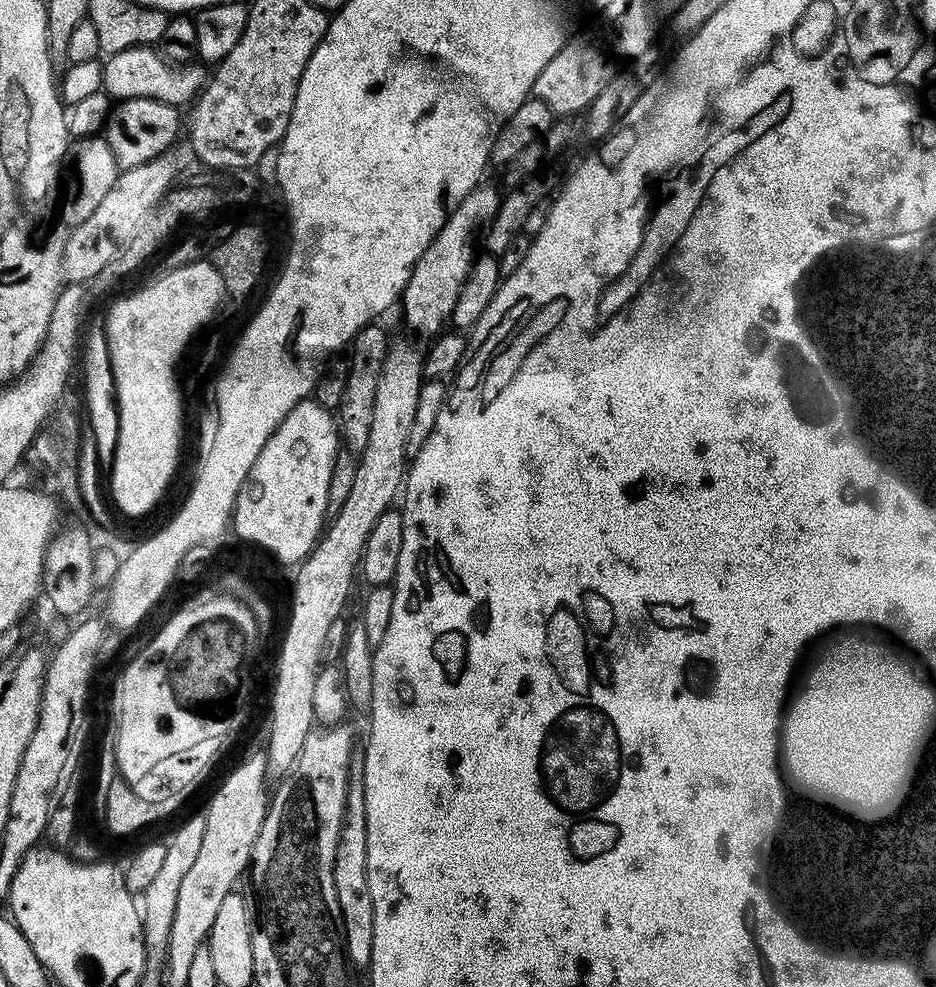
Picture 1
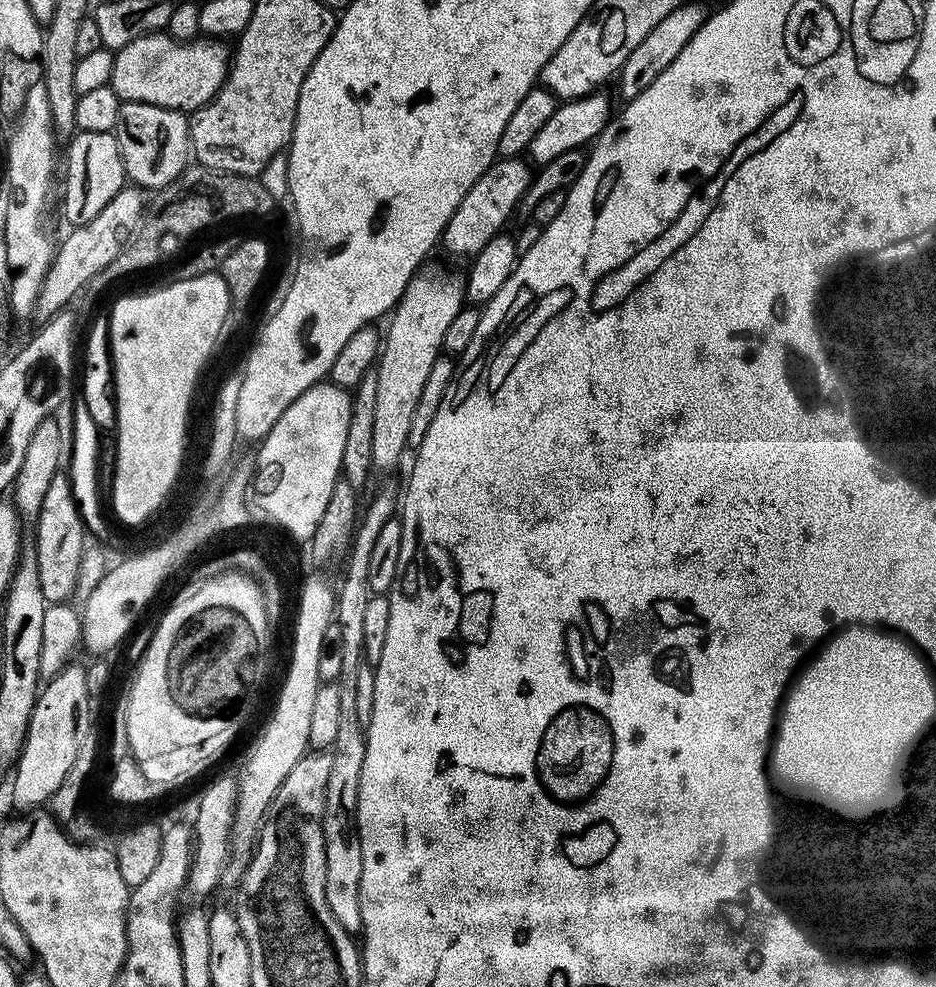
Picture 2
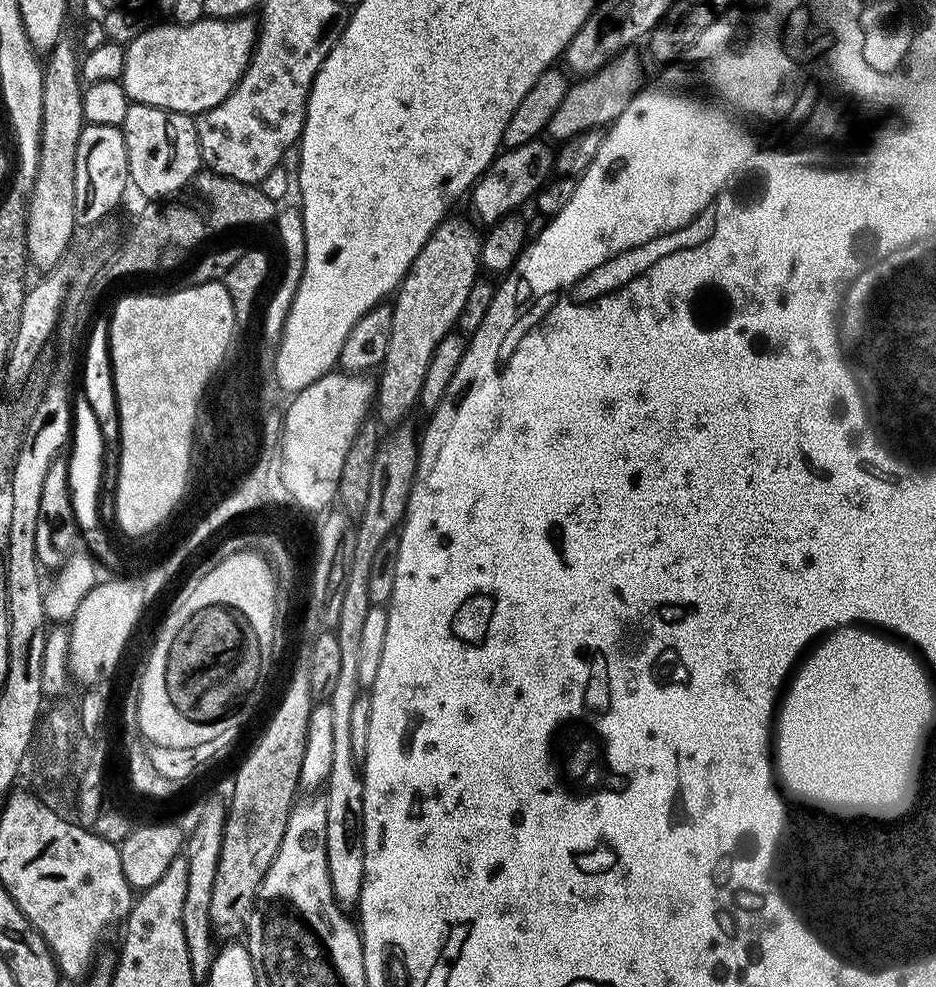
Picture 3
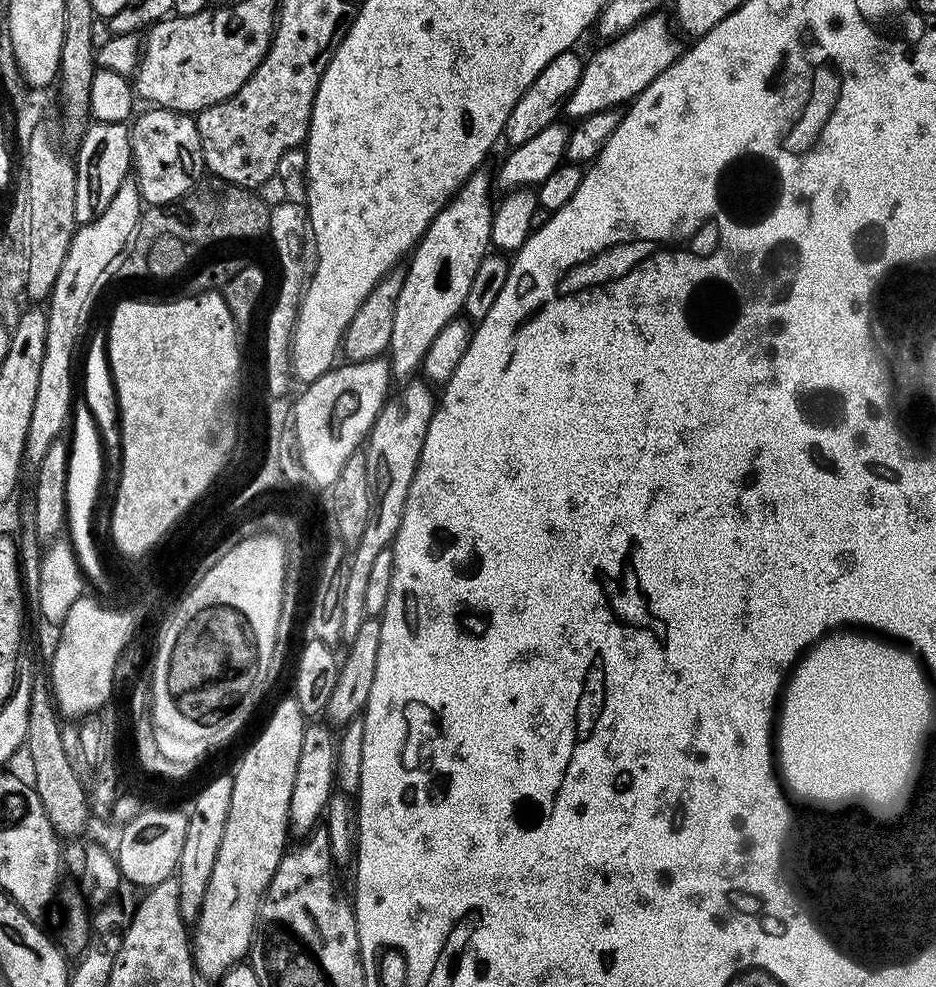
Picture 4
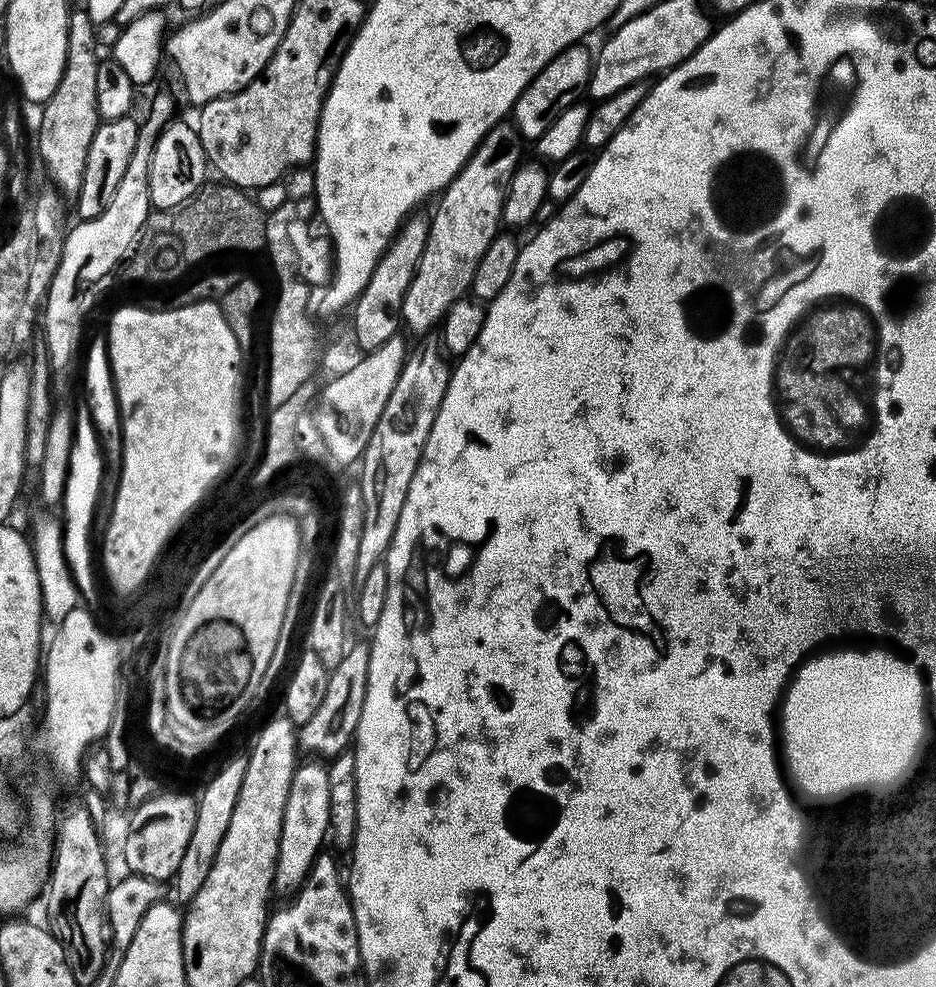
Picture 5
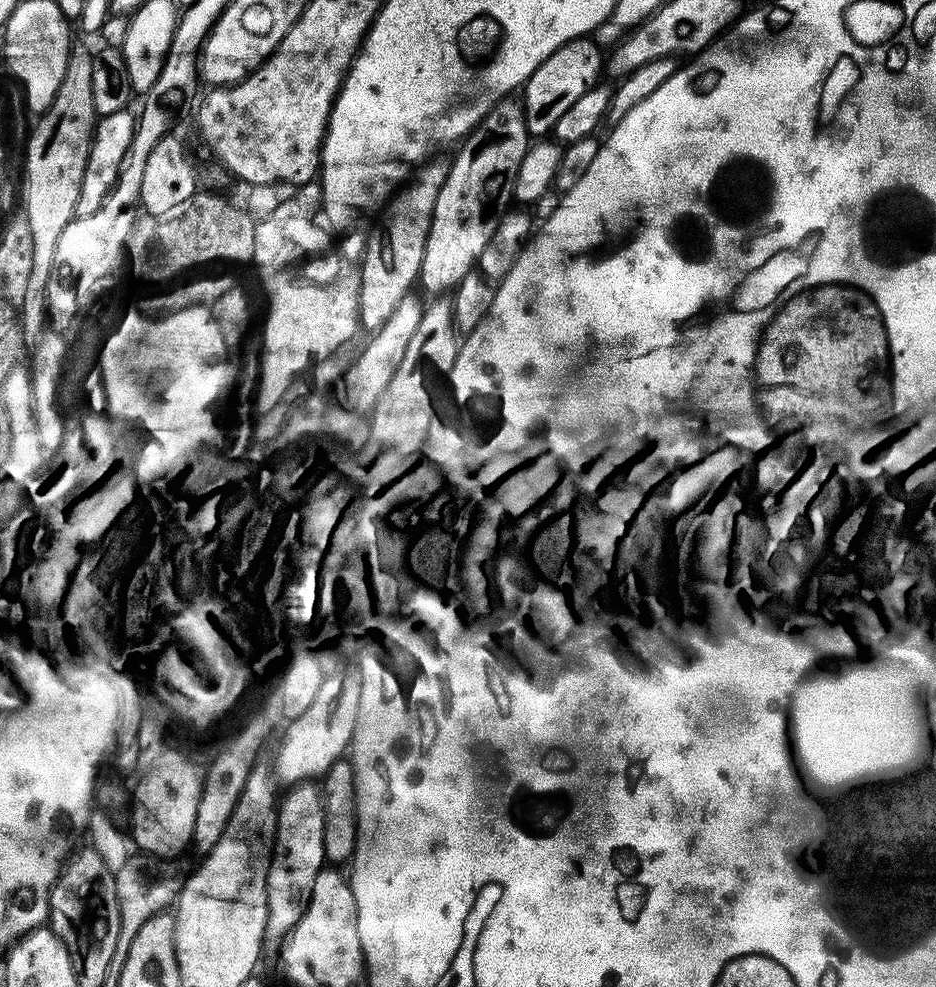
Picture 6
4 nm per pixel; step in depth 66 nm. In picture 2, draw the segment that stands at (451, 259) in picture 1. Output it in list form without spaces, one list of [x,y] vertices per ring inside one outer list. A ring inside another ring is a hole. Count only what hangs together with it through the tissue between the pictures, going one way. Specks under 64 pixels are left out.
[[[500,158],[481,174],[478,182],[470,186],[466,198],[454,210],[450,222],[444,227],[442,248],[452,256],[473,258],[491,239],[501,231],[500,228],[512,216],[512,211],[523,201],[524,191],[532,183],[533,169],[528,169],[520,158]]]

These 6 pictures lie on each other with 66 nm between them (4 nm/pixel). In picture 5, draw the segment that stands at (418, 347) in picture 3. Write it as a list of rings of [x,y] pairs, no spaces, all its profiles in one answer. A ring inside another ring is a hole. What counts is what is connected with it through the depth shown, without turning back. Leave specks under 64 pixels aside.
[[[511,123],[494,124],[480,139],[480,145],[460,173],[441,193],[428,238],[423,241],[416,272],[399,308],[404,328],[408,327],[412,332],[428,332],[432,327],[436,328],[451,305],[463,297],[464,291],[467,293],[471,289],[475,269],[498,236],[496,227],[502,224],[505,193],[522,160],[519,143],[518,133]]]

